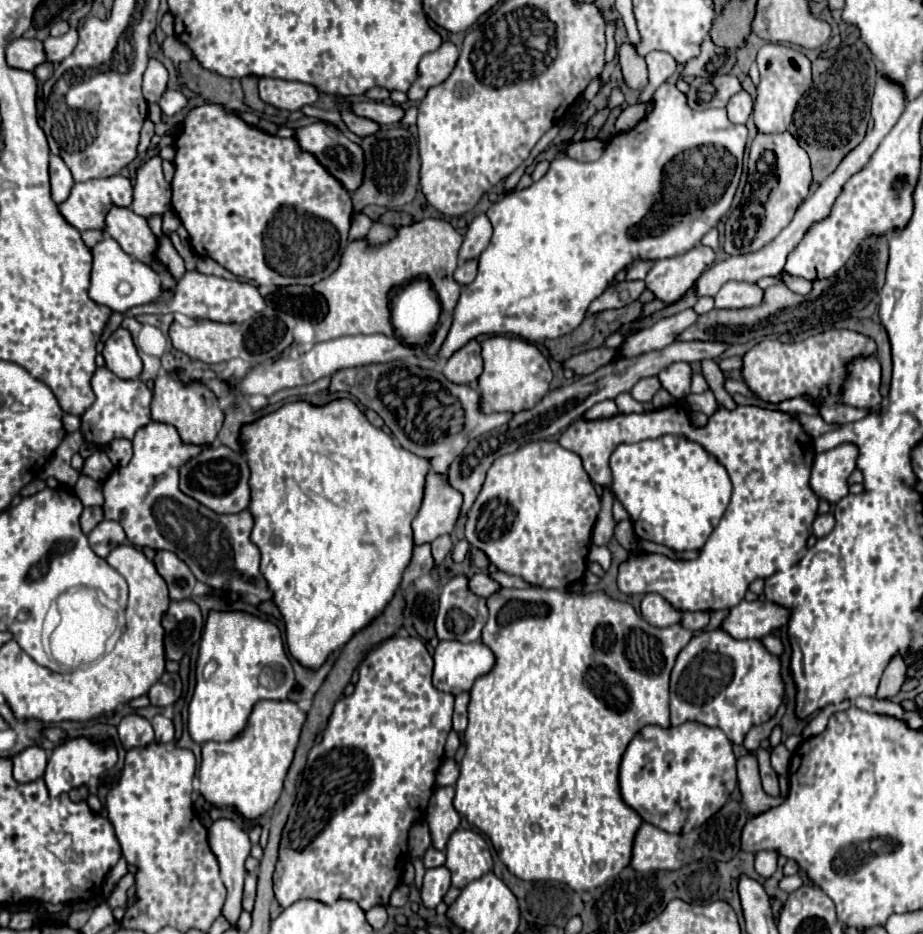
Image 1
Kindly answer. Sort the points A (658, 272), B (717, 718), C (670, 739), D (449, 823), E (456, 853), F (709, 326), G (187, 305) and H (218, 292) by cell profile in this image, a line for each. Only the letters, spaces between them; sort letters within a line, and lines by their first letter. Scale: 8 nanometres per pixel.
A
B
C
D
E
F
G H

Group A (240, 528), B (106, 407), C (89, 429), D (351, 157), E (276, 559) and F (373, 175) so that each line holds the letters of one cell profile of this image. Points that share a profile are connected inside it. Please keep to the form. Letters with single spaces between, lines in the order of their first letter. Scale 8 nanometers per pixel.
A
B C
D
E
F

